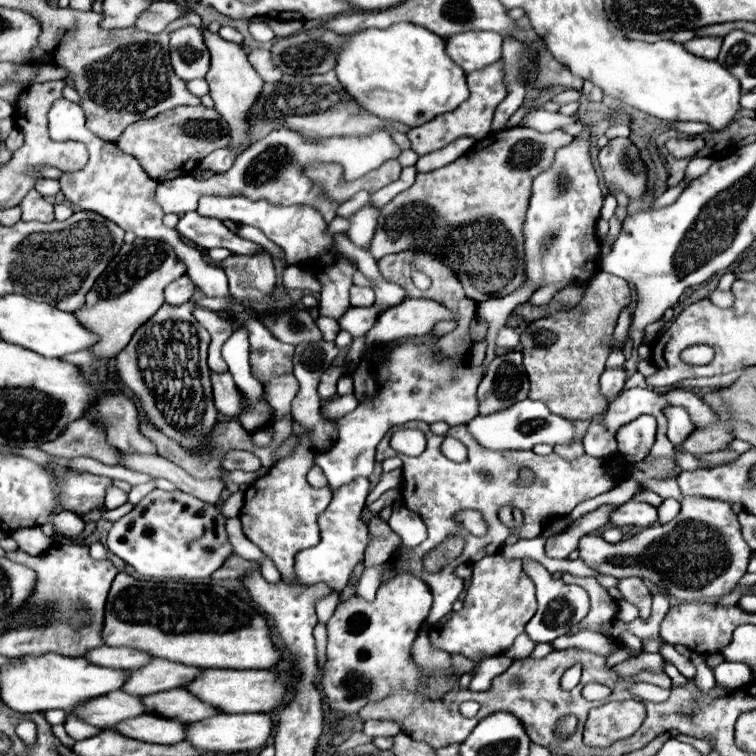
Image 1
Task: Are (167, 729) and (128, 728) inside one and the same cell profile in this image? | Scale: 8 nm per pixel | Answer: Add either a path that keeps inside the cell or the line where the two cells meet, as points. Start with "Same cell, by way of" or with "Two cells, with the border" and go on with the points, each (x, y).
Same cell, by way of (136, 732)

